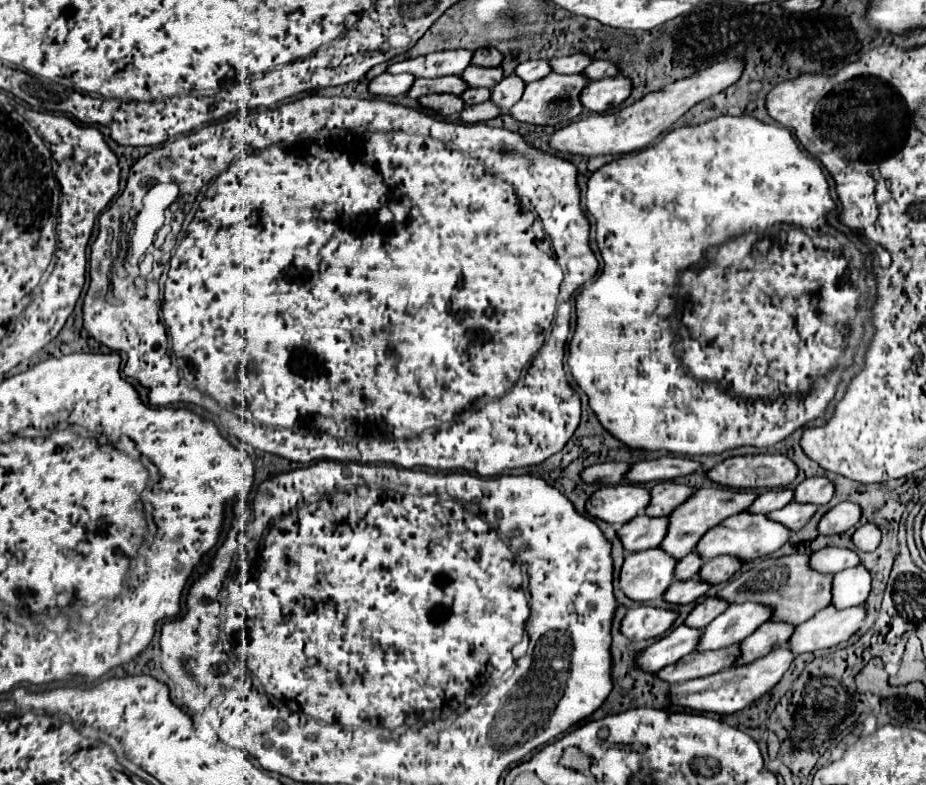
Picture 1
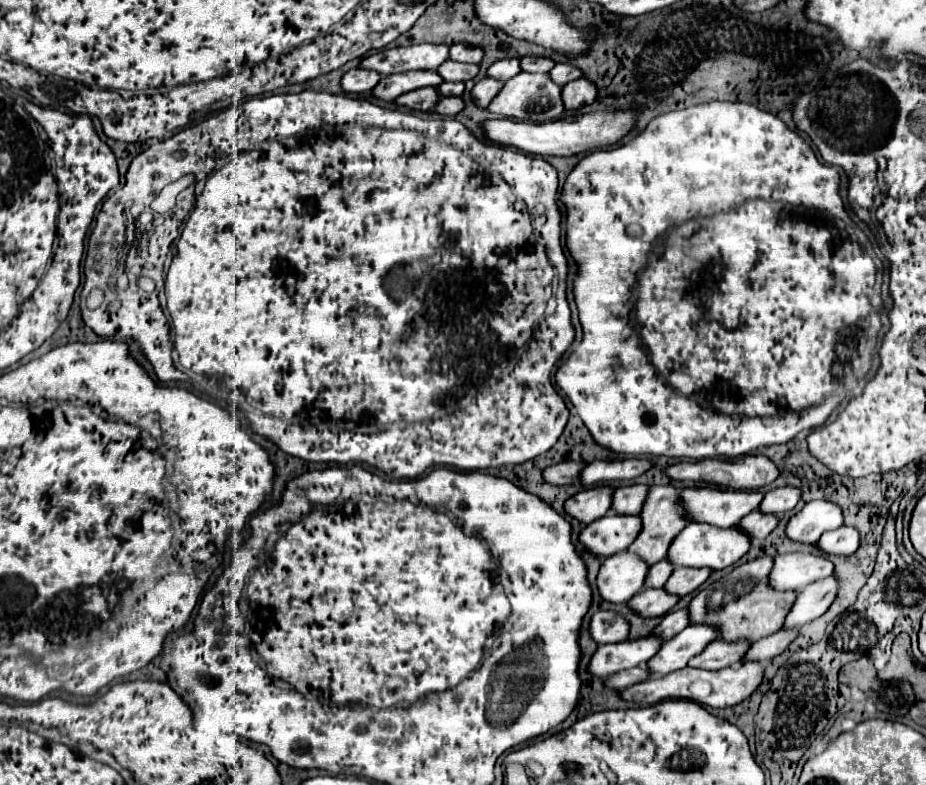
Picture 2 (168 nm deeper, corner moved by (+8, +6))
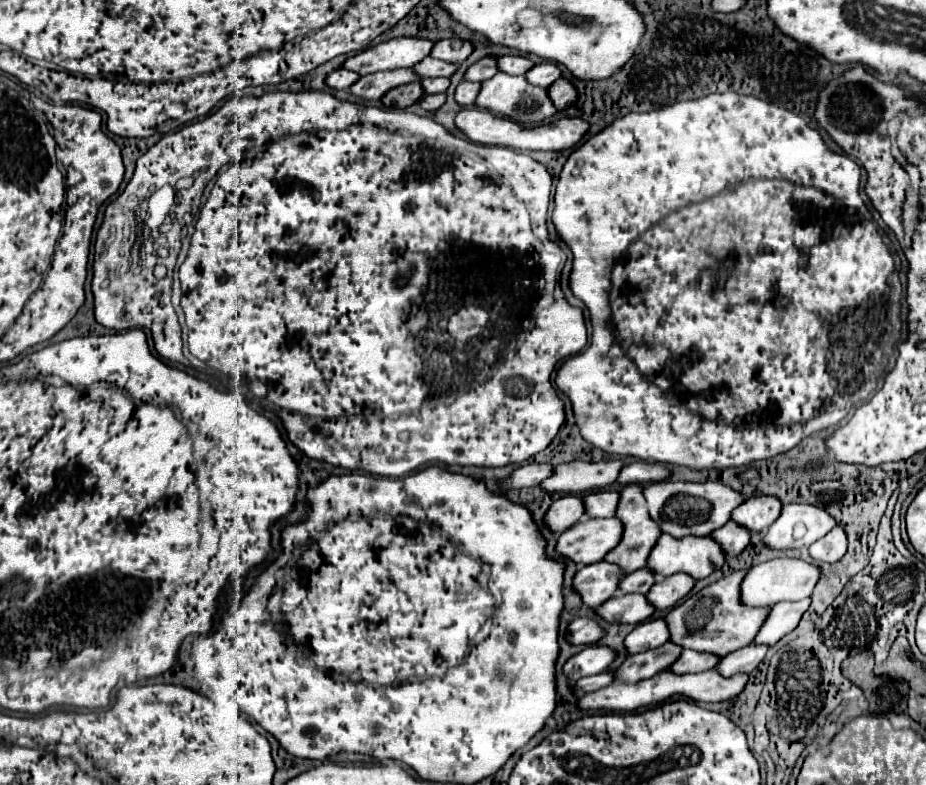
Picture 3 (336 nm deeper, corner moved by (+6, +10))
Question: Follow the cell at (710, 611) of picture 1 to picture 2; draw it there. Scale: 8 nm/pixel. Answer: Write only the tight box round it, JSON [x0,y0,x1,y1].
[653,608,689,640]

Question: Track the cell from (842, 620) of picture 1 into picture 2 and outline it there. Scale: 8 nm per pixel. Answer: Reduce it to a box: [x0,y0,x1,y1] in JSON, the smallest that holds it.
[745,630,799,662]

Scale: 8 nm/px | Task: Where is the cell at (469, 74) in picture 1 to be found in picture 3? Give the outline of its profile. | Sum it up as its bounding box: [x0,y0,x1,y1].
[413,58,457,78]

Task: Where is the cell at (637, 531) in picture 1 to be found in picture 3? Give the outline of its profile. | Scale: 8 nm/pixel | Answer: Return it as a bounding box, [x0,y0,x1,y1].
[555,518,623,564]

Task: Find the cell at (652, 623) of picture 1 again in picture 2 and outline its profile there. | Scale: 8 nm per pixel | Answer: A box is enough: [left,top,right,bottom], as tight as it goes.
[591,610,631,644]

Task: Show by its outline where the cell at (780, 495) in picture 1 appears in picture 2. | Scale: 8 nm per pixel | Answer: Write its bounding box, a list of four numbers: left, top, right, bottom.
[681,488,763,526]

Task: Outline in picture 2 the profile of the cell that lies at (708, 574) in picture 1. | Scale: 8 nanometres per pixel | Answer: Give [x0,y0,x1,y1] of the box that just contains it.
[665,568,713,596]

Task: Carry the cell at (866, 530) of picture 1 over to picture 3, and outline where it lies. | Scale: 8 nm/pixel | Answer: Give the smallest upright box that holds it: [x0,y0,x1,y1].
[809,528,847,562]

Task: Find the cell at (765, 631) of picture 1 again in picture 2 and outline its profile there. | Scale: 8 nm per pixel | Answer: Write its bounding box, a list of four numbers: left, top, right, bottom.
[689,640,751,670]

